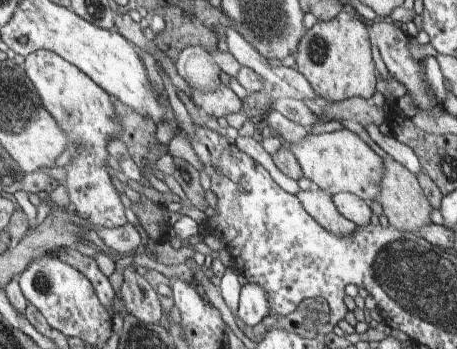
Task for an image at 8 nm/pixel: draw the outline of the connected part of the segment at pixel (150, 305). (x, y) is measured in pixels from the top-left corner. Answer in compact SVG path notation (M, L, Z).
M132 267L124 271L124 283L122 283L120 295L129 315L144 323L164 322L164 310L158 295L150 283Z

